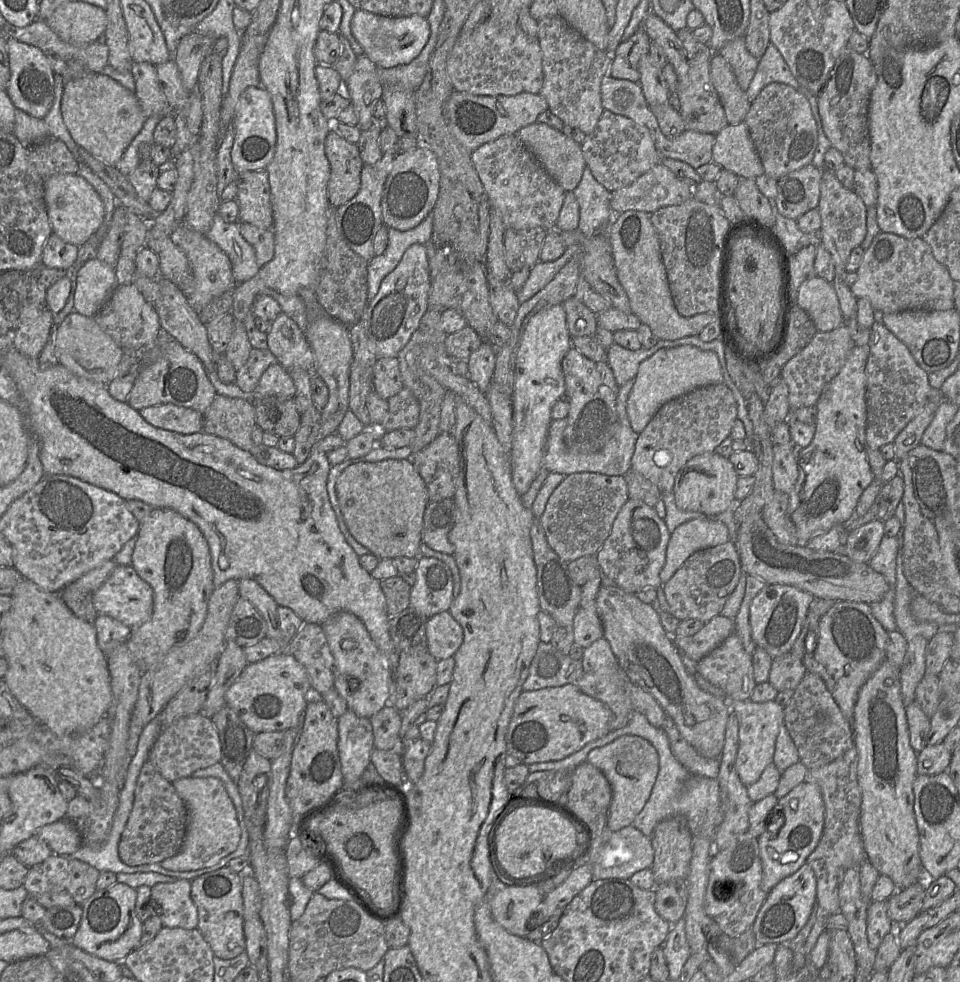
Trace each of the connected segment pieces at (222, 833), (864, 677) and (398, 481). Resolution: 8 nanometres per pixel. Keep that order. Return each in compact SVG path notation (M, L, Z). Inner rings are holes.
M185 777L172 784L187 808L187 829L180 851L164 860L160 864L162 868L174 872L201 870L234 852L240 842L240 827L234 805L222 781L214 777Z
M837 601L820 617L815 649L802 659L807 671L823 679L844 717L850 722L861 687L886 659L887 634L888 631L873 616L870 604Z
M411 459L351 464L338 477L336 494L351 535L371 554L379 559L418 559L429 497L426 484Z

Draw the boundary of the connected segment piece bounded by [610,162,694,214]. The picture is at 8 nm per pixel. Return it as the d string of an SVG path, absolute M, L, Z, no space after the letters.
M659 162L630 185L612 191L610 207L615 214L629 210L652 214L662 207L681 204L690 199L693 197L693 189L693 187L680 180L670 169Z

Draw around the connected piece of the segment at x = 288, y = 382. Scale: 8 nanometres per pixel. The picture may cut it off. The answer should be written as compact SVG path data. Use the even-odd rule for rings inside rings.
M280 364L270 365L262 374L252 394L253 399L273 396L279 399L294 399L296 388L290 372Z

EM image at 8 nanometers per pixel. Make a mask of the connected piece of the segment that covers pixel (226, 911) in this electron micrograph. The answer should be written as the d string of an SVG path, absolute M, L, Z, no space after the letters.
M224 867L191 881L191 898L198 912L197 930L208 943L213 955L223 960L234 959L245 952L241 876Z

